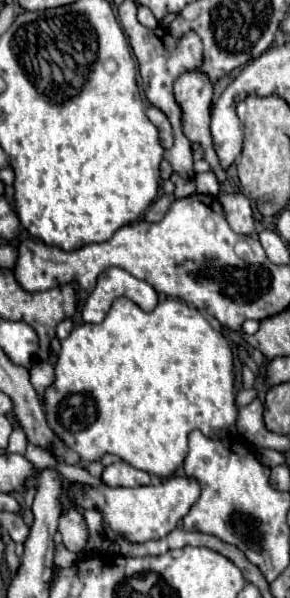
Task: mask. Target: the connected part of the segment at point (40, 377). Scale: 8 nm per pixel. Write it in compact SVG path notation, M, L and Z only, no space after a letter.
M37 363L31 367L31 385L43 399L43 391L53 383L53 365L51 363Z

